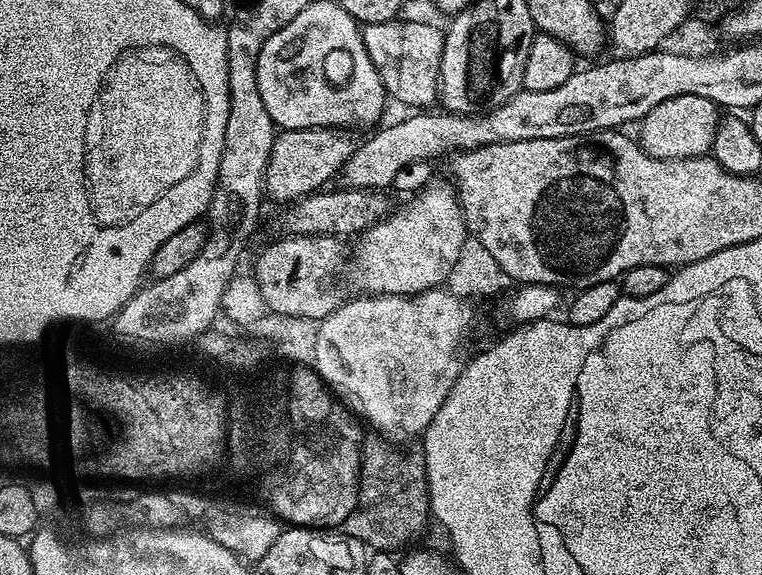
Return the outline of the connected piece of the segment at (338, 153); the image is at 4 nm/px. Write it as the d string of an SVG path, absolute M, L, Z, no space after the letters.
M290 128L281 131L276 137L274 146L270 150L270 162L266 166L264 175L264 191L269 197L283 202L293 202L300 197L308 196L317 190L323 189L324 184L332 175L343 169L345 162L350 158L354 147L347 131L339 128Z

